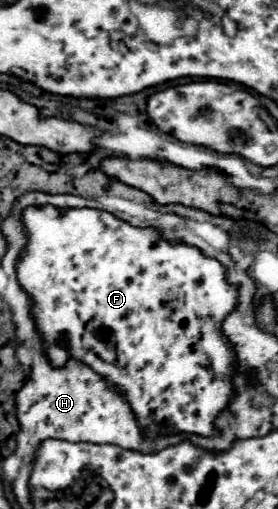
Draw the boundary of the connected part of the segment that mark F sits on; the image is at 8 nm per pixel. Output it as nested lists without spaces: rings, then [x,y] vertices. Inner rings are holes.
[[[46,205],[46,207],[28,207],[28,209],[24,211],[24,229],[26,229],[26,233],[28,233],[28,245],[26,245],[26,249],[24,249],[22,259],[20,259],[18,265],[16,265],[16,273],[18,273],[18,281],[20,281],[22,289],[24,289],[24,291],[32,297],[32,301],[34,301],[34,307],[32,307],[34,319],[36,319],[36,325],[38,325],[38,329],[40,329],[40,333],[44,335],[46,355],[48,355],[50,363],[52,363],[54,367],[62,367],[68,357],[74,357],[74,355],[76,355],[74,359],[90,365],[90,367],[92,367],[96,373],[100,373],[110,385],[114,385],[116,391],[120,391],[120,393],[126,397],[126,401],[130,403],[130,407],[132,407],[134,413],[136,413],[138,423],[144,427],[144,431],[146,431],[148,437],[154,437],[154,435],[162,433],[162,431],[164,431],[162,427],[166,427],[166,425],[172,425],[176,431],[184,431],[184,433],[196,433],[196,435],[204,435],[204,437],[216,435],[218,431],[214,429],[214,419],[216,419],[216,415],[228,405],[228,399],[230,399],[230,385],[228,385],[226,379],[222,381],[222,377],[230,377],[231,374],[234,373],[236,360],[232,345],[230,345],[229,341],[223,336],[218,325],[224,320],[226,315],[236,307],[236,289],[226,283],[224,267],[222,267],[216,259],[210,259],[210,257],[202,255],[196,247],[190,247],[190,245],[170,245],[168,241],[164,241],[164,239],[158,235],[158,231],[154,231],[154,229],[136,229],[136,227],[132,227],[132,225],[116,219],[114,215],[110,215],[110,213],[106,213],[106,211],[98,211],[98,209],[68,209],[68,211],[60,211],[60,209],[54,209],[54,207],[50,207],[50,205]],[[90,319],[102,321],[102,325],[108,325],[108,327],[116,333],[118,343],[116,343],[116,361],[114,361],[114,363],[106,363],[102,357],[98,357],[96,353],[92,353],[92,351],[88,351],[88,349],[82,347],[84,325],[86,325]],[[62,335],[68,337],[66,349],[56,343]]]

